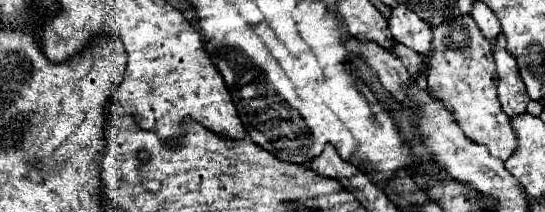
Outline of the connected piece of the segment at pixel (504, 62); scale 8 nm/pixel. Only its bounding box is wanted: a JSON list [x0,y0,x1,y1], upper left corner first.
[493,35,529,117]

